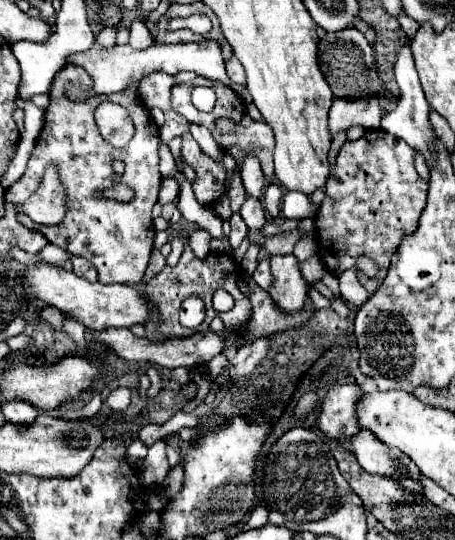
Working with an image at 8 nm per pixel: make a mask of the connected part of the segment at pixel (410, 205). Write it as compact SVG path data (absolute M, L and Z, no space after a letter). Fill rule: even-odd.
M371 130L365 132L359 140L355 142L345 142L337 154L335 170L331 178L327 180L325 186L325 200L321 202L317 214L315 214L315 236L319 240L319 256L323 260L323 266L331 274L341 274L349 268L355 266L355 260L365 254L373 258L381 272L375 280L369 280L363 272L357 272L357 278L361 286L373 294L379 286L381 280L387 276L389 270L389 260L405 234L411 234L417 228L419 216L425 208L427 202L427 182L417 174L415 170L415 150L407 142L403 142L397 136L391 136L383 130Z

